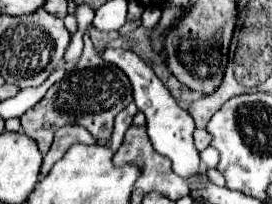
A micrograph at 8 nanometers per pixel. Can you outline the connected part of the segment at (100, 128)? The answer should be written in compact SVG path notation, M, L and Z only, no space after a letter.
M89 40L89 46L85 44L79 62L73 68L69 68L65 76L47 90L47 96L43 96L39 104L35 104L21 116L21 126L23 132L37 142L41 154L47 154L55 130L73 122L85 126L97 142L105 144L111 138L113 118L131 102L133 102L133 90L129 78L117 66L103 62Z

